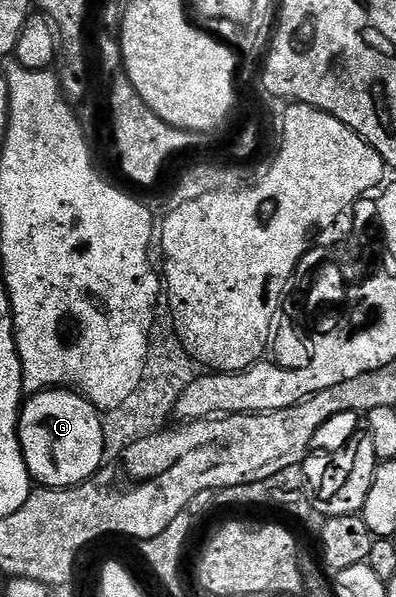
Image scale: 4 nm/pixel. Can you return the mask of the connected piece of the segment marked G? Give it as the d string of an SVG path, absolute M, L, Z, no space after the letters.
M44 388L23 403L18 439L31 479L47 490L80 486L103 467L104 434L101 413L70 388Z

